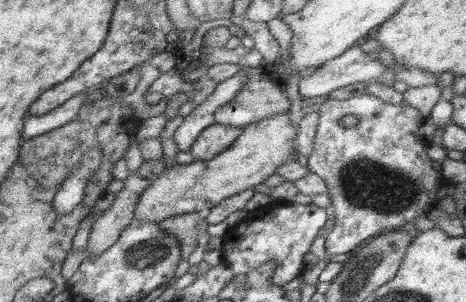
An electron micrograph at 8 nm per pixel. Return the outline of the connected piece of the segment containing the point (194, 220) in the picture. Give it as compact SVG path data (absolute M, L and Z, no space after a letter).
M203 212L182 213L162 219L159 227L171 234L179 242L180 257L187 260L187 256L197 247L199 237L199 220Z

